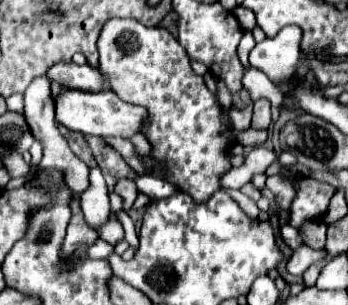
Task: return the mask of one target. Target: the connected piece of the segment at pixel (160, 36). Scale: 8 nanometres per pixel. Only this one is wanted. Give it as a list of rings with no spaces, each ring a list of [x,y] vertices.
[[[110,19],[98,39],[100,51],[100,69],[110,77],[112,91],[122,97],[122,101],[132,105],[142,105],[148,109],[150,117],[142,129],[142,133],[152,143],[152,153],[162,165],[166,165],[168,181],[176,183],[184,193],[192,195],[194,201],[206,201],[206,197],[214,195],[220,189],[218,177],[230,169],[230,161],[226,153],[232,147],[230,129],[220,125],[222,111],[216,107],[216,97],[208,91],[204,79],[196,75],[190,67],[190,57],[178,45],[176,37],[162,27],[146,27],[140,21],[128,19]]]

